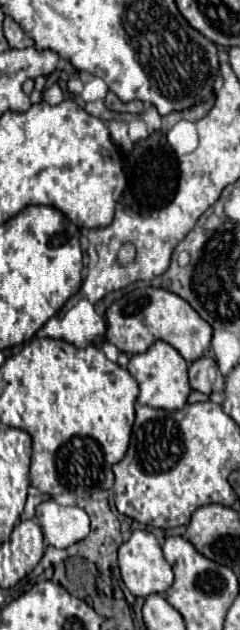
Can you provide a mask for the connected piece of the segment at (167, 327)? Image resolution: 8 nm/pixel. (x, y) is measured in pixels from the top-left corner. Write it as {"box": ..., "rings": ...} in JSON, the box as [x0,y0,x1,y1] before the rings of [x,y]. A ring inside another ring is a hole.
{"box":[105,288,211,362],"rings":[[[137,288],[127,298],[115,300],[105,312],[107,342],[115,344],[125,354],[141,354],[155,340],[171,344],[187,362],[203,356],[211,342],[211,326],[177,294],[163,288]]]}

